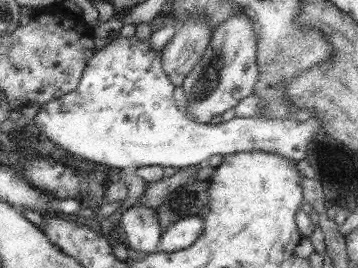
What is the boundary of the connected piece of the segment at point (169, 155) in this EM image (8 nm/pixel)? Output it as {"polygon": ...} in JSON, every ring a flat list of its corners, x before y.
{"polygon":[[119,37,116,40,111,40,103,46,101,49,95,51,95,54,91,56,90,62,87,63,87,66,84,67,84,72,82,78,79,80,78,86,74,91,68,92,66,95,55,98,54,100,48,101,40,106,39,111,33,117,32,126,36,126,36,134,41,137,44,144,54,144,70,154,76,154,84,160,90,160,90,162,96,162,96,167,104,166,106,169,137,169,145,166,161,166,166,168,180,169,187,168,198,165,203,165,208,161,210,156,224,156,228,154,236,154,236,152,250,152,250,150,262,150,262,152,274,152,278,156,284,156,284,158,290,158,291,160,302,160,306,158,306,150,308,150,311,144,314,141,311,141,312,136,316,135,316,128,321,126,322,120,318,118,308,117,306,120,290,120,290,118,280,117,279,119,266,119,266,117,252,117,252,118,238,118,233,117,226,121,220,121,217,124,198,124,196,121,193,121,190,117,187,116,185,112,178,110,174,98,172,98,172,91,174,85,170,80,168,80,167,74,163,71,162,60,160,58,160,51,154,52,150,50,150,40,136,40,133,37,131,38,121,38]]}

